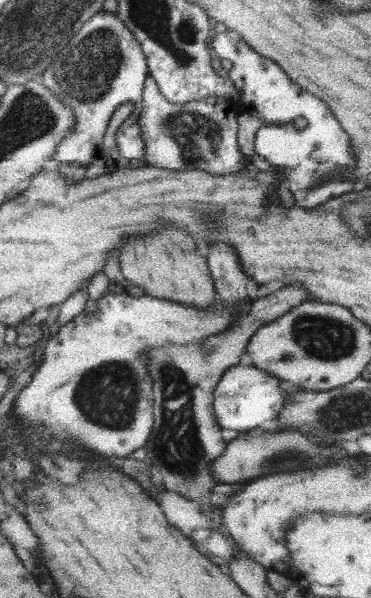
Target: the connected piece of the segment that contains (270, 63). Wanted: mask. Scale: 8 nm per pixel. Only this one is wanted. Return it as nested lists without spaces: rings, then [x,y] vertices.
[[[227,29],[214,34],[211,47],[218,58],[229,59],[233,64],[228,80],[239,89],[240,100],[248,106],[247,111],[262,123],[257,131],[255,150],[270,164],[282,169],[296,205],[312,209],[330,197],[350,192],[353,183],[346,179],[328,180],[321,186],[309,188],[322,174],[338,173],[341,168],[354,165],[348,137],[330,109],[295,84],[276,61],[257,52],[237,31]]]

